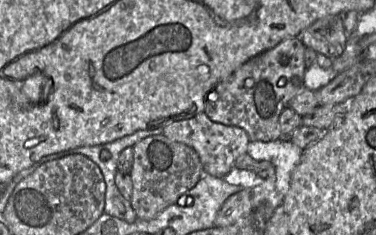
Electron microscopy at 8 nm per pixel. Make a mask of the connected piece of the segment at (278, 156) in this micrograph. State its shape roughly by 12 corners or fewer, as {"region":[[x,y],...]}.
{"region":[[290,138],[249,141],[247,154],[270,161],[285,198],[303,149]]}

